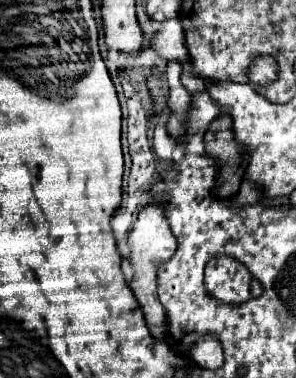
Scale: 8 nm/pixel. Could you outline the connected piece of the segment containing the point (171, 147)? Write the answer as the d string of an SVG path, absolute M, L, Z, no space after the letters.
M163 110L159 116L157 116L157 128L155 128L155 136L153 136L153 152L157 154L159 160L163 162L169 162L173 160L173 152L177 148L185 148L187 142L175 142L169 134L167 134L167 128L165 128L165 122L169 118L169 110Z

